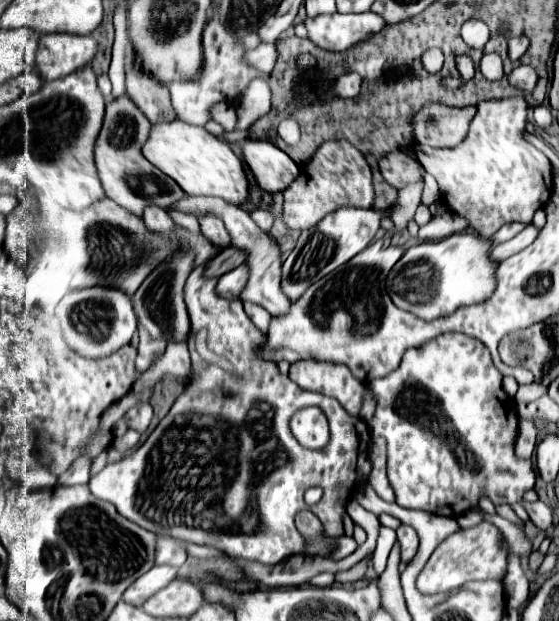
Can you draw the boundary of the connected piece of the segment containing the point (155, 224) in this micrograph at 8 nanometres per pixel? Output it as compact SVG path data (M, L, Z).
M157 205L145 207L143 209L143 219L145 219L145 223L147 223L147 227L151 231L165 231L165 233L169 233L169 231L173 231L173 225L175 225L171 221L171 217L167 215L167 211L157 207Z

